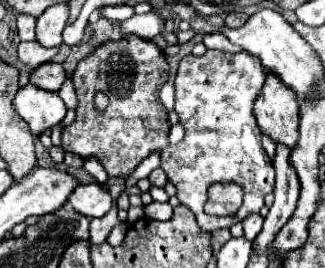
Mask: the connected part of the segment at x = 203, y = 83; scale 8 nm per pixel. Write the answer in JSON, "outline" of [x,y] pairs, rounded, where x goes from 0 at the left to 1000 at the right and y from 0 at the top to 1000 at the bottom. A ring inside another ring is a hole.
{"outline":[[[637,190],[625,213],[575,205],[551,243],[538,287],[538,414],[551,459],[569,474],[569,511],[557,534],[526,541],[495,571],[495,631],[545,698],[551,750],[600,795],[625,862],[649,869],[680,847],[711,847],[760,802],[797,795],[815,765],[815,728],[840,713],[846,631],[803,541],[803,489],[778,429],[778,384],[815,287],[822,272],[797,250],[797,220],[760,190]],[[668,675],[717,675],[748,698],[748,772],[723,802],[631,802],[625,772],[637,757],[637,698]]]}

